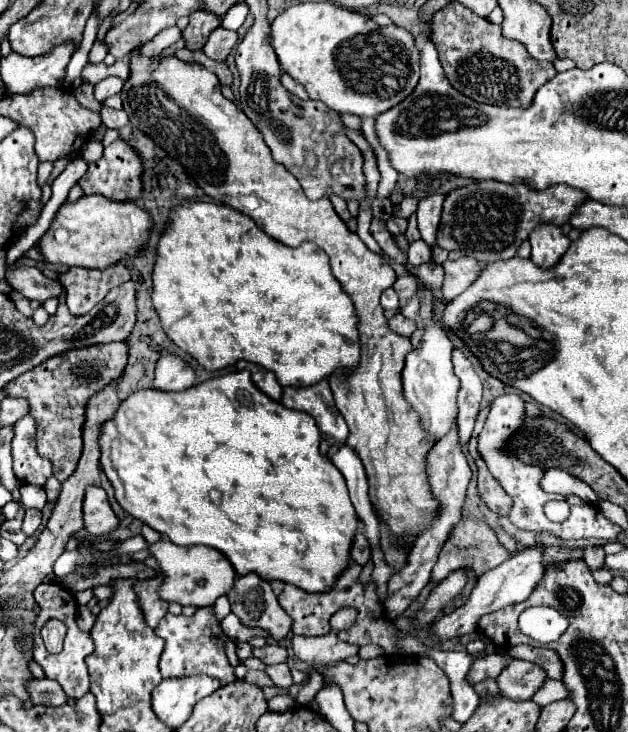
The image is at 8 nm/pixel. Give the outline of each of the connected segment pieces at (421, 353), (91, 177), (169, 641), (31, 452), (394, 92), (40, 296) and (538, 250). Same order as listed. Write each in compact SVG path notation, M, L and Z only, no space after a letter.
M426 290L424 300L420 304L420 316L424 318L424 338L418 348L414 348L406 356L406 364L402 370L402 394L404 400L412 406L412 410L420 418L422 430L434 440L446 436L456 426L456 394L458 394L458 378L452 372L452 342L444 330L444 326L432 322L432 300L434 296Z
M116 140L104 148L98 162L90 164L78 182L84 194L102 194L110 200L134 200L140 196L140 162L130 146Z
M212 606L198 608L194 616L174 616L166 614L158 626L156 634L164 638L164 652L160 656L160 672L162 678L184 678L194 674L206 674L212 678L218 678L222 686L236 680L232 666L226 658L226 642L228 636L220 628L220 620L214 614Z
M30 416L20 418L20 422L14 424L14 438L12 438L14 474L24 484L44 486L46 480L52 476L52 464L36 454L34 434L36 426Z
M300 2L290 6L272 20L270 42L282 72L304 86L310 100L320 100L340 114L354 114L360 118L378 116L402 102L418 82L418 50L414 46L414 36L408 30L396 24L380 26L378 30L378 24L370 16L330 2Z
M20 266L16 270L8 270L6 280L14 290L22 292L28 300L38 300L40 304L48 298L60 298L60 294L64 292L64 286L58 280L46 278L34 266Z
M552 222L538 224L532 230L532 234L528 236L528 242L532 244L532 256L530 258L542 268L554 266L570 246L570 240L562 232L562 226L552 224Z

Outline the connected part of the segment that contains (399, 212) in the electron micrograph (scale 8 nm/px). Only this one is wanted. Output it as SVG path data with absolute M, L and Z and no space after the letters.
M406 196L402 200L402 202L398 206L396 206L394 215L400 218L408 219L409 216L416 212L417 205L418 201L414 197Z

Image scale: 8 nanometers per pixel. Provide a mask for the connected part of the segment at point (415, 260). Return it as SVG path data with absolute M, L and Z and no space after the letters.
M422 240L412 242L407 251L408 261L412 265L420 265L429 261L431 257L430 247Z

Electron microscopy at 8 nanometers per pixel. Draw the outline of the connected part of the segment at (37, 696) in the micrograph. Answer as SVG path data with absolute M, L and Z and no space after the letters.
M42 678L42 680L32 680L28 684L28 692L30 692L30 700L34 704L42 704L42 706L64 706L68 704L68 696L64 694L62 686L54 680Z

